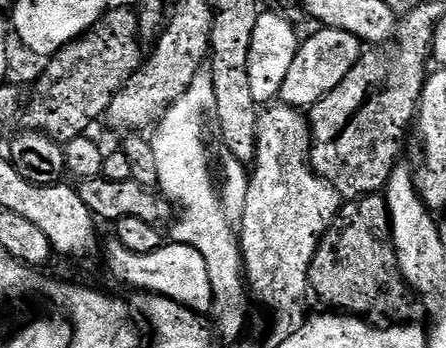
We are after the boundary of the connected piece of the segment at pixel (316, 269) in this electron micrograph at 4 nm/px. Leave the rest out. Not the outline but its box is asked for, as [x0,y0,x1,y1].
[307,193,409,316]

